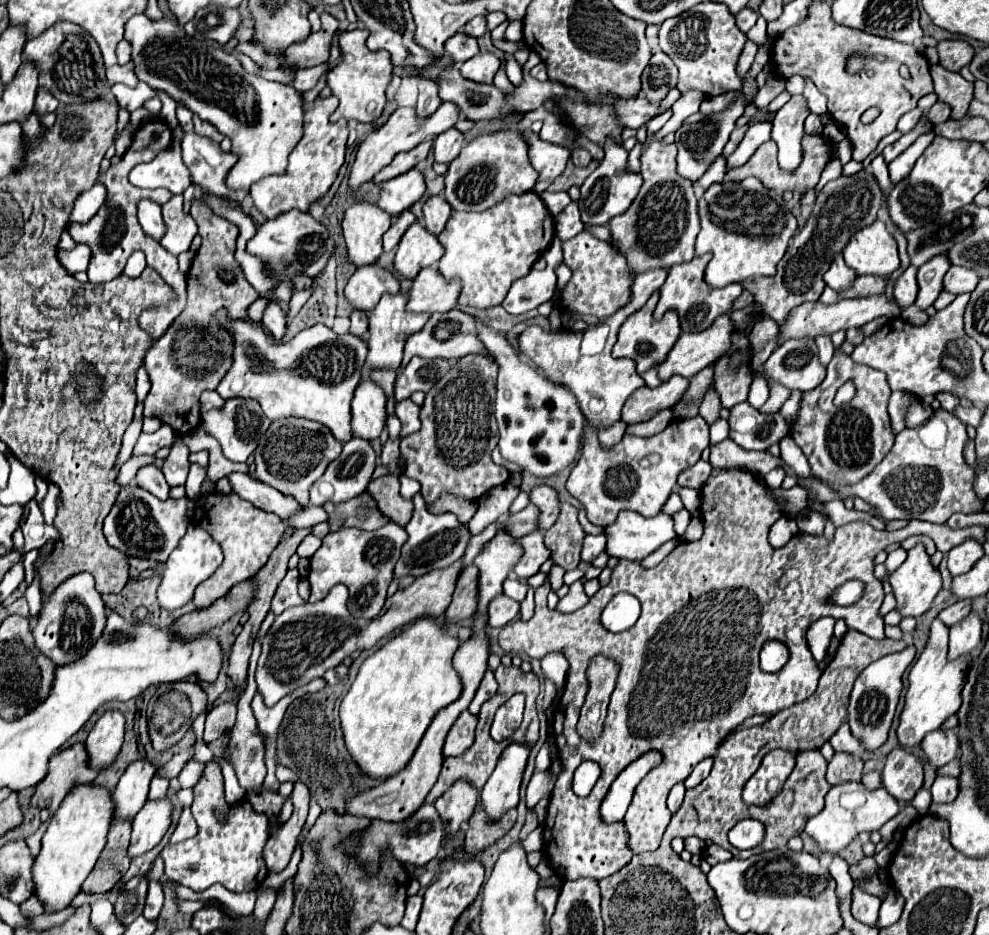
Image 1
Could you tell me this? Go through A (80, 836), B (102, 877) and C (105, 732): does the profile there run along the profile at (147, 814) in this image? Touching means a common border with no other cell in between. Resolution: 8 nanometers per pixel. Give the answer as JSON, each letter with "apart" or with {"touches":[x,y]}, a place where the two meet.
{"A":"apart","B":{"touches":[129,840]},"C":"apart"}

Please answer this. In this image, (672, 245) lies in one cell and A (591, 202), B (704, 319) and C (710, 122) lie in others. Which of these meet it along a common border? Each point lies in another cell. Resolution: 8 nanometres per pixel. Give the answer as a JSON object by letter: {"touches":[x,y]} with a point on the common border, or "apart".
{"A":{"touches":[631,202]},"B":{"touches":[682,262]},"C":{"touches":[675,166]}}

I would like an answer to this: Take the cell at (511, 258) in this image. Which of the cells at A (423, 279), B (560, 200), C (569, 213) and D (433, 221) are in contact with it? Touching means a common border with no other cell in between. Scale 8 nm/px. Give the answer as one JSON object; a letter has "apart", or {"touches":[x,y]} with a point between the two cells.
{"A":{"touches":[451,279]},"B":{"touches":[545,206]},"C":{"touches":[554,226]},"D":{"touches":[445,224]}}

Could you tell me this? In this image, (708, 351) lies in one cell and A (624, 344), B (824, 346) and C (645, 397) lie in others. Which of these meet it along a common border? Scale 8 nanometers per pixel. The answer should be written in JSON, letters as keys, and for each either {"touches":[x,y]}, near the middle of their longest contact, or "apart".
{"A":{"touches":[669,350]},"B":"apart","C":{"touches":[676,375]}}

